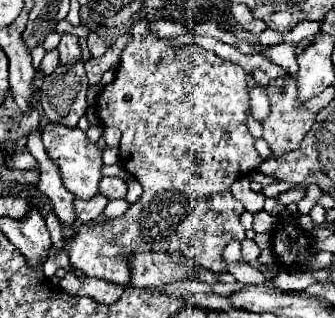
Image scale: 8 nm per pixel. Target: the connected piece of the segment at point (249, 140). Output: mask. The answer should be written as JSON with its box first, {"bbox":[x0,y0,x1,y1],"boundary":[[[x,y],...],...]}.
{"bbox":[66,17,260,285],"boundary":[[[144,17],[134,19],[128,33],[130,41],[120,55],[116,79],[102,89],[96,109],[106,127],[118,127],[122,131],[120,159],[124,169],[140,181],[144,193],[120,219],[74,227],[74,235],[66,241],[66,253],[70,263],[86,277],[98,277],[116,285],[130,285],[130,255],[176,251],[188,245],[202,267],[224,273],[228,271],[222,259],[224,247],[230,241],[242,241],[246,237],[240,223],[244,209],[236,199],[232,209],[230,185],[260,165],[254,137],[246,127],[246,109],[250,105],[246,73],[238,63],[224,61],[196,43],[186,43],[182,47],[168,45],[166,39],[152,33],[150,21]]]}

